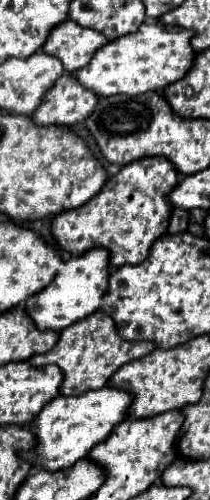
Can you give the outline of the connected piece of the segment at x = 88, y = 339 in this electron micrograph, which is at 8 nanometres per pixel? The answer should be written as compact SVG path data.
M97 310L95 314L89 314L81 322L75 322L75 326L67 326L67 330L59 332L57 344L45 352L45 354L35 354L29 358L29 364L39 368L47 364L57 364L63 372L63 384L61 384L61 394L63 396L79 396L87 390L97 390L103 388L109 380L111 374L115 374L123 364L143 358L153 350L153 344L149 342L127 342L119 338L115 324L107 314Z

